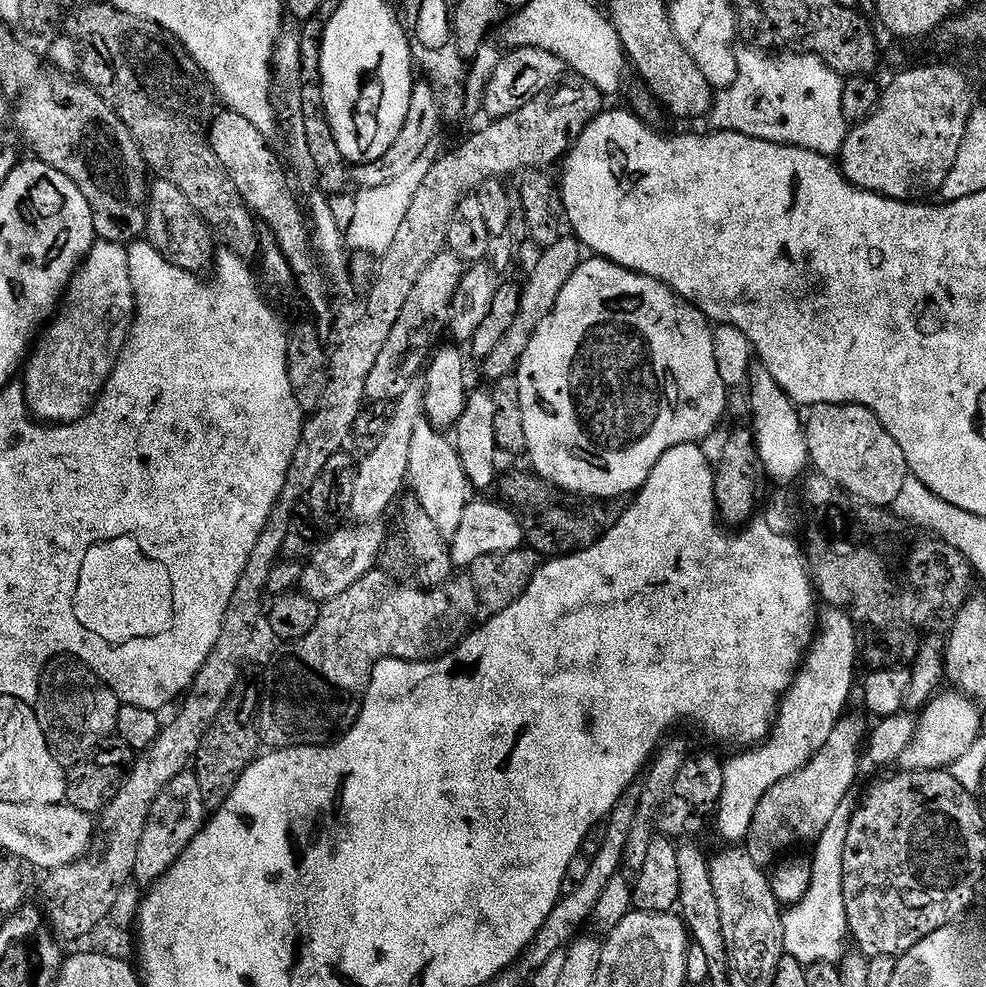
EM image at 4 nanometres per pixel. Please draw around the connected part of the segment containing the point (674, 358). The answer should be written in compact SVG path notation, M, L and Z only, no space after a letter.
M588 258L576 269L576 273L566 282L562 294L558 294L558 302L554 310L536 328L530 338L526 350L520 358L514 373L516 401L522 416L524 446L526 456L532 459L532 468L544 480L549 480L556 488L564 492L577 492L580 496L593 496L596 500L612 500L615 496L624 496L639 492L646 478L654 470L654 466L666 454L666 450L674 450L674 446L683 444L699 445L716 428L716 423L724 416L724 383L718 378L716 359L712 357L714 340L707 336L682 309L677 297L663 284L641 276L607 260Z

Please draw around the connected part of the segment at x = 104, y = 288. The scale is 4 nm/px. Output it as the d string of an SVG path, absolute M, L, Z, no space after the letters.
M93 243L69 281L59 308L48 322L51 323L35 343L22 372L24 400L33 419L44 424L79 420L112 371L114 362L111 357L106 358L106 336L100 328L109 322L116 306L118 284L126 264L124 250L118 244Z

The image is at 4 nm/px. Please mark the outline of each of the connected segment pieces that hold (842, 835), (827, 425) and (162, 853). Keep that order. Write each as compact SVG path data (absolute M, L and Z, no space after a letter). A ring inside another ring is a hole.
M851 799L840 803L838 810L834 810L834 818L830 818L826 830L822 830L822 834L814 842L816 853L810 856L812 865L810 886L803 898L785 911L788 913L783 913L780 921L780 942L783 951L805 966L813 964L836 966L846 955L844 940L846 944L849 935L842 890L842 858L846 854L846 834L854 811L852 803Z
M818 404L809 412L812 413L806 416L804 437L815 475L825 476L861 505L891 509L902 491L906 465L900 448L874 413L857 404Z
M185 770L170 786L154 798L150 812L146 818L146 826L142 830L142 838L138 842L138 862L134 862L132 880L135 883L151 886L160 877L166 875L170 866L174 866L177 858L192 844L192 839L200 833L205 823L206 814L198 790L198 782L191 771Z

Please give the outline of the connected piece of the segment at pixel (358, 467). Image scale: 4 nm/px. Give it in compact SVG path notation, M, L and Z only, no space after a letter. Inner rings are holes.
M400 412L392 421L387 421L383 436L377 449L365 460L355 465L352 477L352 493L348 507L351 519L357 525L374 524L383 521L388 507L397 503L402 489L408 479L408 447L412 437L414 416L408 412Z

